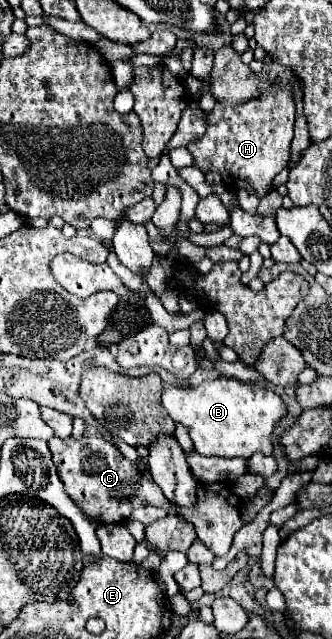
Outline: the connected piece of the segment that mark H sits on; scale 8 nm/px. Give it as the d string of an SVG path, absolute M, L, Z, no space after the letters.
M266 86L262 90L264 94L260 98L254 98L246 104L216 104L216 108L206 114L208 118L208 130L198 140L188 144L188 150L194 156L194 162L200 170L218 170L222 174L222 182L230 190L246 188L250 194L256 194L262 198L270 192L274 176L288 164L290 160L290 142L292 142L292 128L294 128L294 100L292 100L292 88L290 86Z

